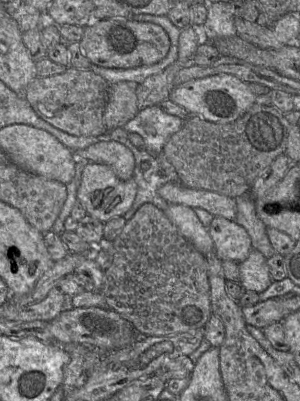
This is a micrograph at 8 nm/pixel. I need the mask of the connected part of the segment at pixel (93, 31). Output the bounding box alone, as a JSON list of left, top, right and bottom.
[80,18,171,69]

